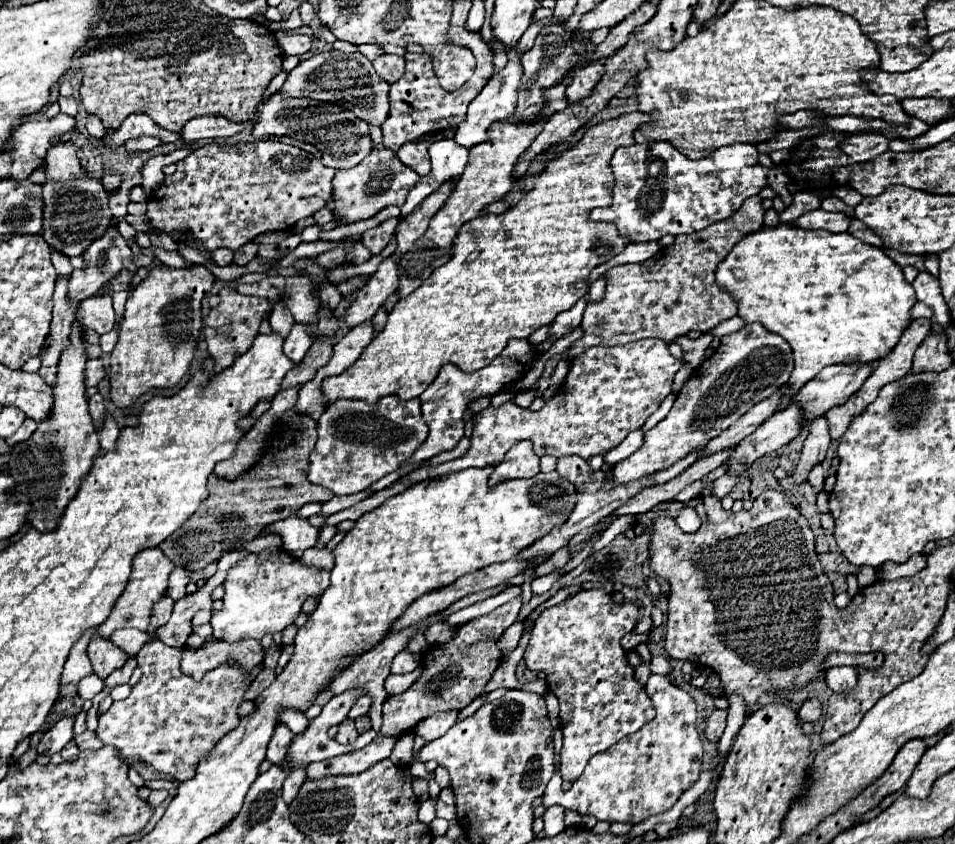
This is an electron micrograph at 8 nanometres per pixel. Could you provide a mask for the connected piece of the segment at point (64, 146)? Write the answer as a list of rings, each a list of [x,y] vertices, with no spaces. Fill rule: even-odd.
[[[56,143],[48,149],[46,155],[46,183],[44,183],[44,227],[42,227],[42,237],[46,243],[72,257],[72,255],[82,255],[82,251],[88,247],[88,241],[100,237],[104,233],[104,225],[112,219],[112,213],[108,209],[106,193],[98,195],[98,181],[90,179],[86,171],[82,169],[74,143]]]

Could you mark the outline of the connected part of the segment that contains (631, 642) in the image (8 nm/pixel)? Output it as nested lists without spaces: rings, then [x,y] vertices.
[[[626,633],[624,637],[622,637],[622,649],[626,649],[626,651],[630,651],[630,649],[634,649],[638,643],[642,643],[642,641],[648,641],[648,635],[634,635],[634,633]]]

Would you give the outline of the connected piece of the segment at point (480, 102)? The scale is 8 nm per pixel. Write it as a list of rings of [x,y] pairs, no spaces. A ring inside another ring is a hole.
[[[510,47],[506,51],[506,55],[508,55],[506,67],[502,71],[498,71],[488,81],[488,85],[480,91],[480,95],[468,105],[466,121],[464,121],[464,125],[458,125],[456,135],[454,135],[454,141],[458,145],[464,145],[464,147],[470,149],[472,145],[484,141],[484,133],[488,131],[488,125],[492,125],[492,121],[504,121],[504,119],[508,119],[514,113],[516,99],[518,99],[518,87],[520,87],[520,79],[522,79],[522,63],[520,63],[522,53],[518,51],[518,47]]]

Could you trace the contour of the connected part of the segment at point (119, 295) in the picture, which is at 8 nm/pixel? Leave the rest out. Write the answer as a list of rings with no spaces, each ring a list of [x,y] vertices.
[[[125,290],[116,292],[112,295],[113,308],[117,315],[123,316],[128,296],[129,293]]]

